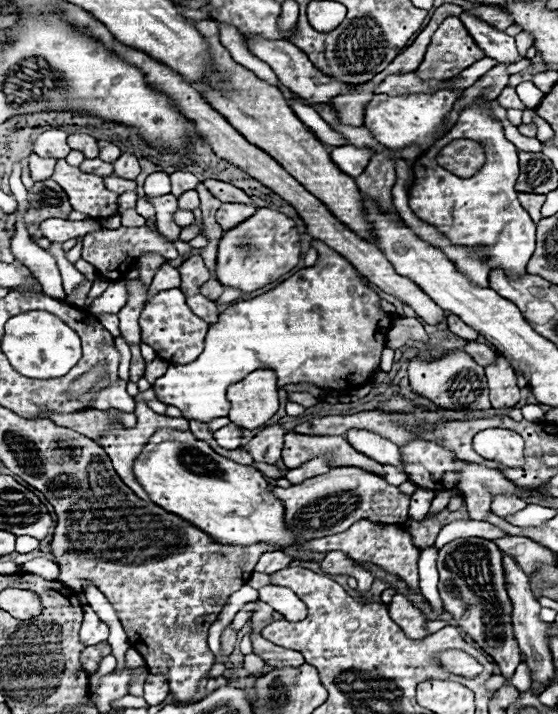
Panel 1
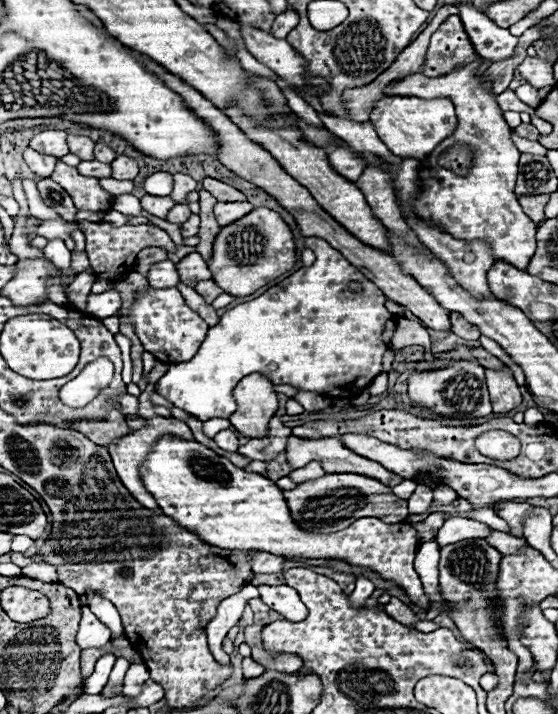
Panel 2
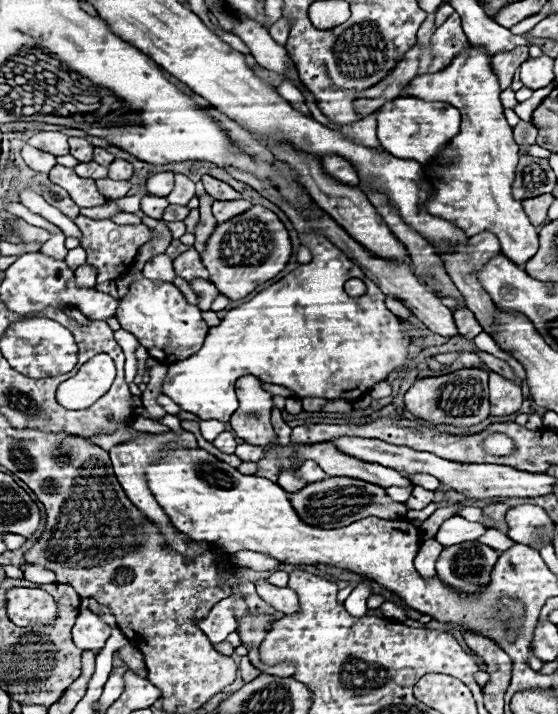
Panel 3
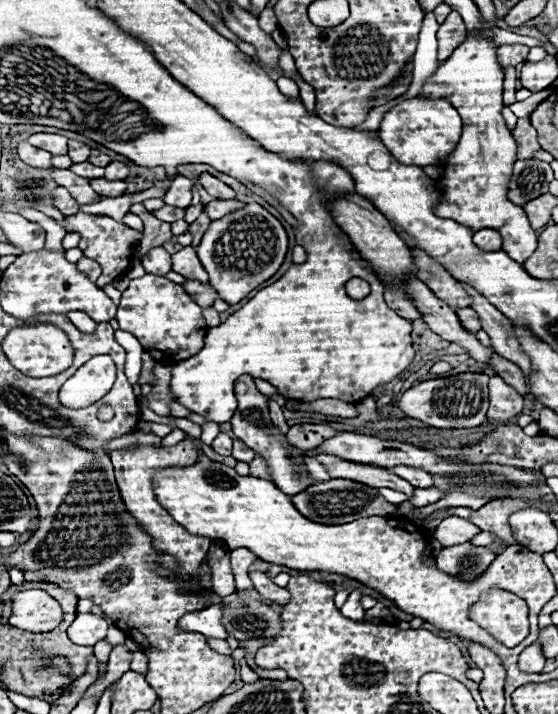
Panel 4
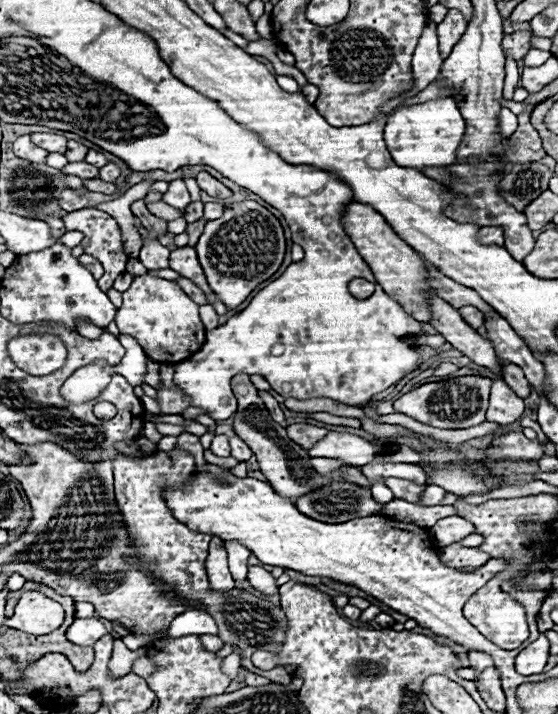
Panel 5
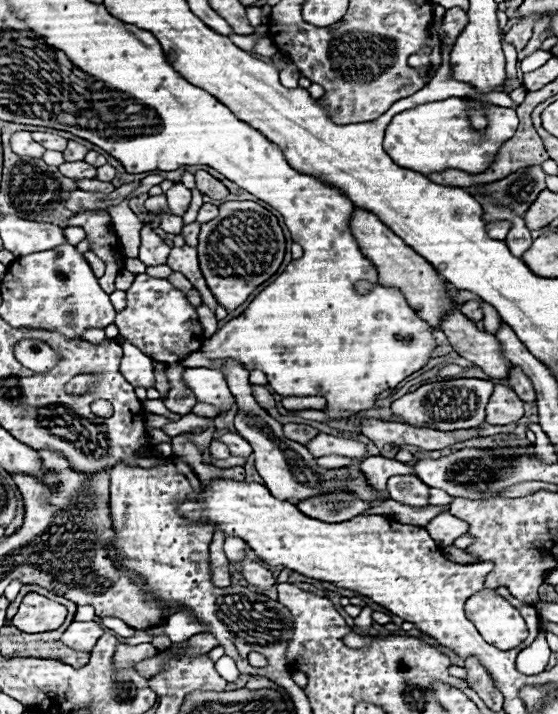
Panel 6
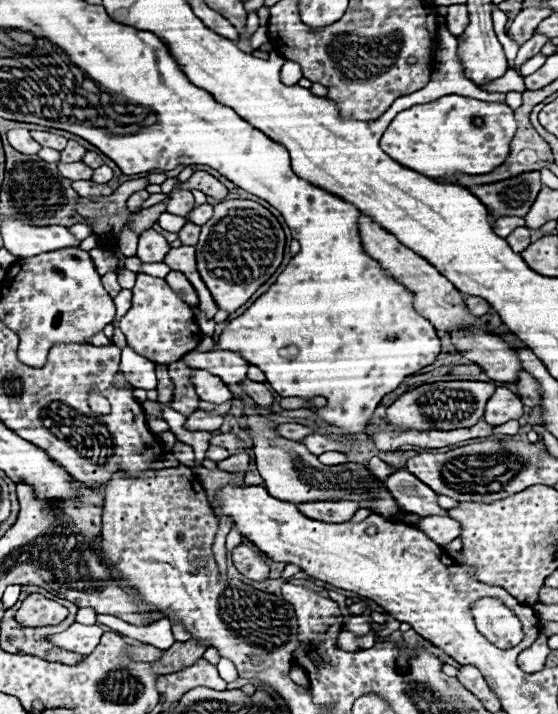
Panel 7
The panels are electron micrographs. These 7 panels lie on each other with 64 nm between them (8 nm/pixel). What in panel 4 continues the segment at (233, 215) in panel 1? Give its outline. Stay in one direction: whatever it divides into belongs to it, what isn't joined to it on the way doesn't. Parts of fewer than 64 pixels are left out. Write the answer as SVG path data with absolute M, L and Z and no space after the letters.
M214 200L210 204L206 204L206 214L212 218L212 220L218 220L222 216L226 216L228 212L234 212L238 208L242 208L244 202L238 202L238 200Z

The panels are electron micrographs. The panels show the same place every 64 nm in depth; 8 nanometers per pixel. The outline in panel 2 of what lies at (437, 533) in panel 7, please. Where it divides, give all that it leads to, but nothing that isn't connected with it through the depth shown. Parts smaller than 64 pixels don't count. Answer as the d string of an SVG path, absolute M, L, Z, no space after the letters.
M452 516L442 524L442 528L436 536L436 542L440 546L448 546L448 544L456 544L460 540L486 538L486 536L490 536L490 532L492 532L492 528L482 524L482 522L468 520L468 518L462 518L462 516Z

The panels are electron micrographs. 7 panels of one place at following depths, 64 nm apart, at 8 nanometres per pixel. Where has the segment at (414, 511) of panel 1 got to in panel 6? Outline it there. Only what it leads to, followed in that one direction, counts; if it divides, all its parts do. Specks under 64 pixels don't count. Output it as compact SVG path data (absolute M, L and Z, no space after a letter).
M432 488L430 490L430 504L432 506L450 506L452 504L452 496L448 496L446 492L442 492L442 490L438 490L438 488Z

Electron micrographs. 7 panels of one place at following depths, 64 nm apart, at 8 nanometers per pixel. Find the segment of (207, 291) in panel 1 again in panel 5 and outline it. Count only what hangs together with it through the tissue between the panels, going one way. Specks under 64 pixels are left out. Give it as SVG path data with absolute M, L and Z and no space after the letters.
M180 276L180 278L176 280L176 284L178 284L178 286L180 286L180 288L182 288L182 290L184 290L184 292L186 292L194 302L196 302L196 304L208 304L208 302L206 302L204 292L202 292L196 284L192 284L190 280L186 280L186 278L182 278L182 276Z

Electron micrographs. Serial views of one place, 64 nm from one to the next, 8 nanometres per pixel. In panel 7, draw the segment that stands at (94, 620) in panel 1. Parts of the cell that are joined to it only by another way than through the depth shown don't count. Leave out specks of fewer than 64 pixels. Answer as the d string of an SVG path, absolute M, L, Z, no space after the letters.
M74 622L64 632L52 634L46 640L50 644L54 644L56 648L62 648L62 650L68 650L68 652L76 652L76 654L82 654L82 656L88 656L98 646L102 632L104 630L100 626L96 626L96 624L94 626L84 626L84 624Z

